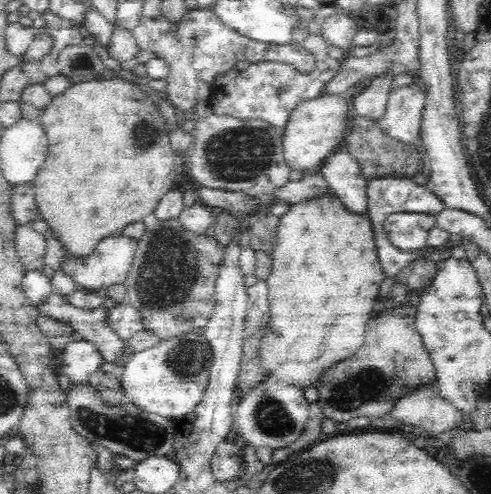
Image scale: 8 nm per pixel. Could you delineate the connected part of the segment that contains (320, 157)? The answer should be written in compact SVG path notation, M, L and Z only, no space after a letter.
M324 92L310 100L301 102L290 114L289 123L283 131L284 156L294 170L316 171L324 161L343 146L350 128L348 124L350 102L341 94Z

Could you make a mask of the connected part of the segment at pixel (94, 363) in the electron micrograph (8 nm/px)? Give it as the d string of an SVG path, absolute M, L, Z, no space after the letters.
M86 340L67 344L62 352L61 369L70 386L88 385L91 374L103 360L94 344Z

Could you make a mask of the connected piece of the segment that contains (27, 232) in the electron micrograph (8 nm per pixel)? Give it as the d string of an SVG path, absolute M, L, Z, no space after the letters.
M22 224L15 228L15 247L25 269L39 270L44 265L46 245L44 234L35 229Z

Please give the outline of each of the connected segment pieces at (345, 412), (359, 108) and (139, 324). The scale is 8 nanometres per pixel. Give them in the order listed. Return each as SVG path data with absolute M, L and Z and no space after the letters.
M414 308L412 322L400 316L398 310L384 310L384 314L378 314L378 318L366 326L364 344L358 354L322 374L315 387L319 392L317 404L326 418L346 422L358 416L380 416L391 412L397 398L412 390L430 387L434 382L434 367L420 336L414 330L414 316Z
M376 78L354 100L354 110L357 116L369 118L378 122L384 116L387 98L390 94L388 87L393 78Z
M127 300L110 310L109 325L122 341L129 341L146 328L140 311Z

